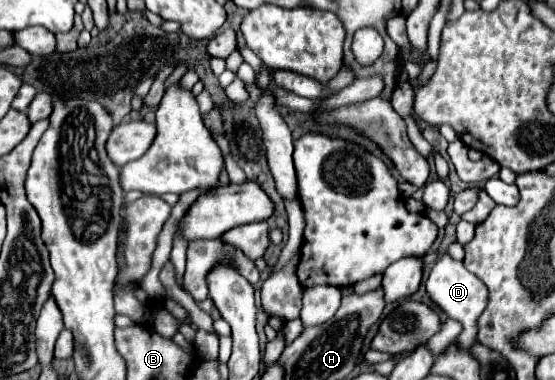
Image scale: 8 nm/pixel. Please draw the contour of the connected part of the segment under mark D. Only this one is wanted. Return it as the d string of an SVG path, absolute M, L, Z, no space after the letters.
M449 254L441 256L429 278L427 278L427 292L431 296L431 300L453 320L457 320L461 326L463 326L463 332L459 336L459 342L461 346L469 346L469 342L475 342L477 340L477 320L481 316L481 312L487 308L487 302L489 302L489 290L485 288L485 284L473 276L471 272L465 270L463 262L457 262L453 260Z

